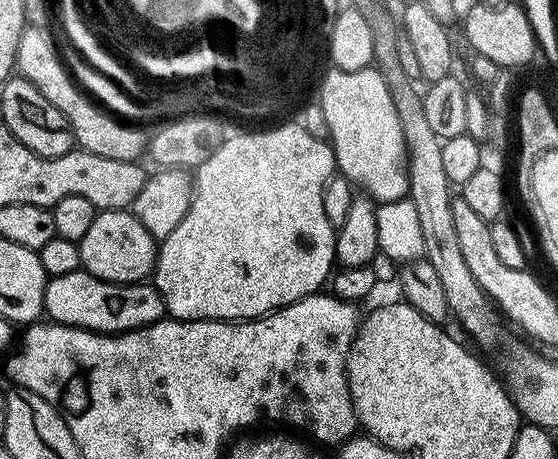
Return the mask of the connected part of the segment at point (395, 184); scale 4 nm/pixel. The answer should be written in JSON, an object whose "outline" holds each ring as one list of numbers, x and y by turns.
{"outline":[[373,66,358,71,343,71,336,67,329,70,321,84,321,96,318,96,317,103,323,108,336,169,352,185,361,186,360,189,374,203,386,205,387,202,402,199,403,188,409,184,408,156,398,111,395,110,384,73]]}

